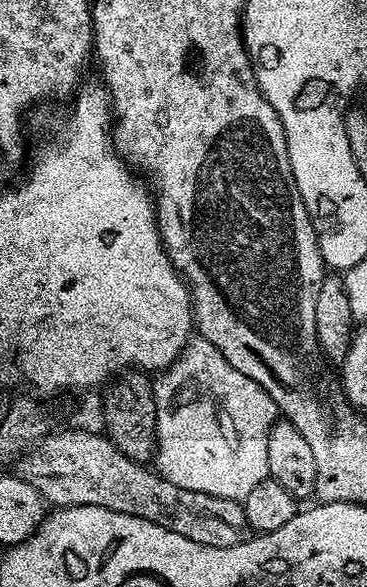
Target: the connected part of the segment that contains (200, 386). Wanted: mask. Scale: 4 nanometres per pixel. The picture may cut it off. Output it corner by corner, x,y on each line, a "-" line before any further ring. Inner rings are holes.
203,338
189,339
183,354
167,370
155,377
152,393
156,403
156,454
154,457
154,468
155,471
160,473
162,478
166,478
170,482
174,482
174,486
182,486
186,490
198,490
202,494
210,494
211,496
237,502
243,501
244,496
250,494
250,490
254,490
254,486
258,486
258,482
269,479
268,467
266,466
266,442
273,424
278,419
276,403
270,398
270,394
266,394
266,390
262,390
262,386
258,386
258,382
246,378
246,374
238,374
238,370
234,370
234,366
230,366
230,362
226,362
226,358
222,358
220,351
209,340

